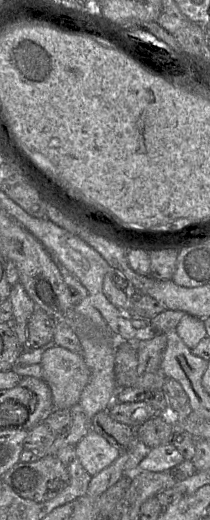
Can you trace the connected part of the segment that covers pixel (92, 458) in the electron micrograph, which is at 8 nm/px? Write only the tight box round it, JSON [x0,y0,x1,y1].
[75,429,121,477]

